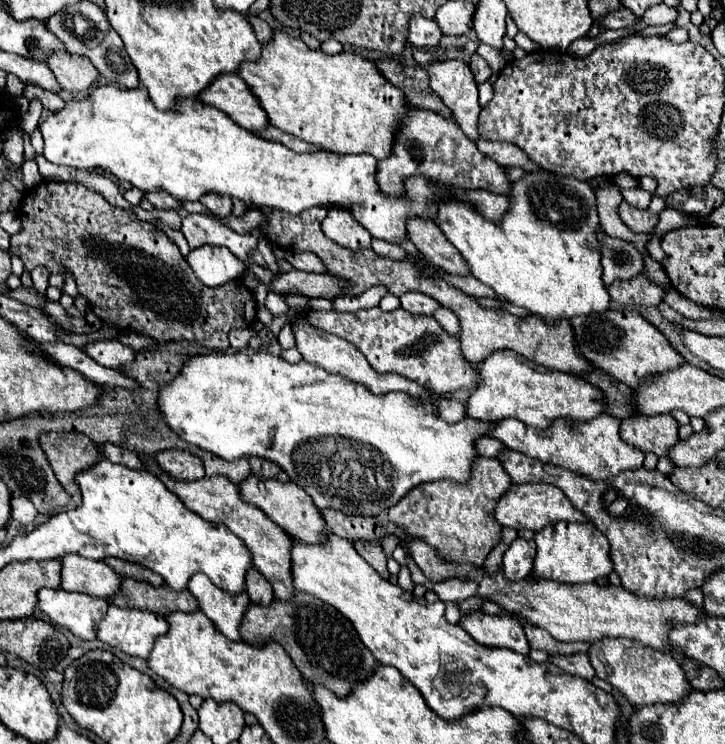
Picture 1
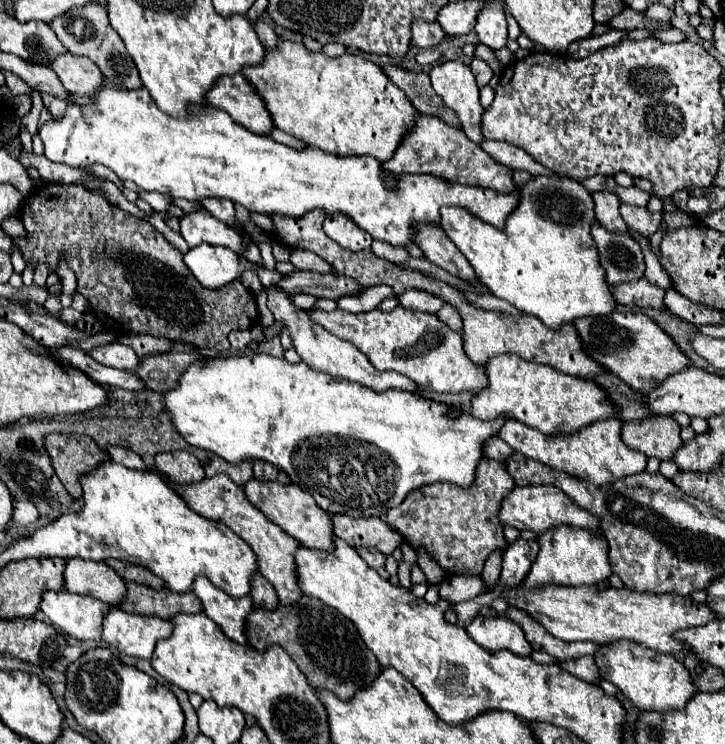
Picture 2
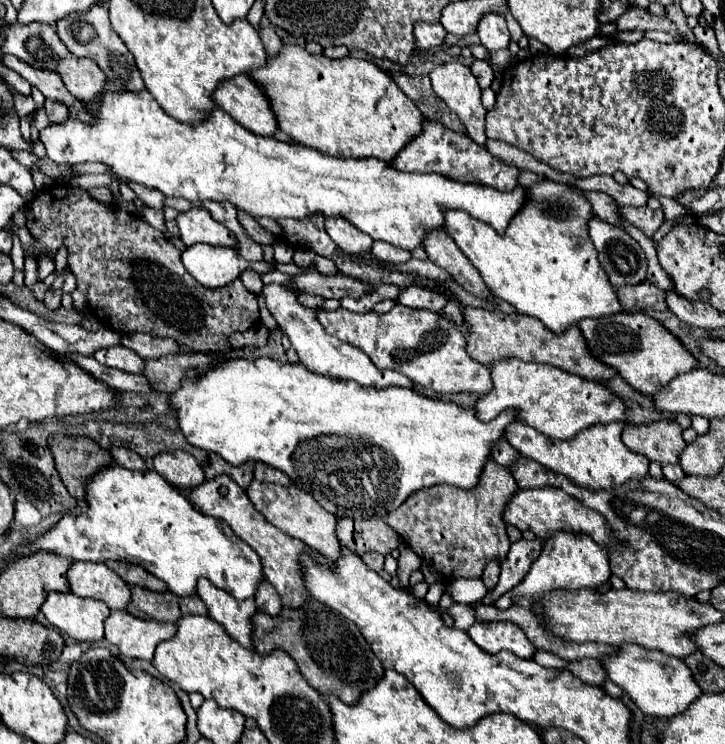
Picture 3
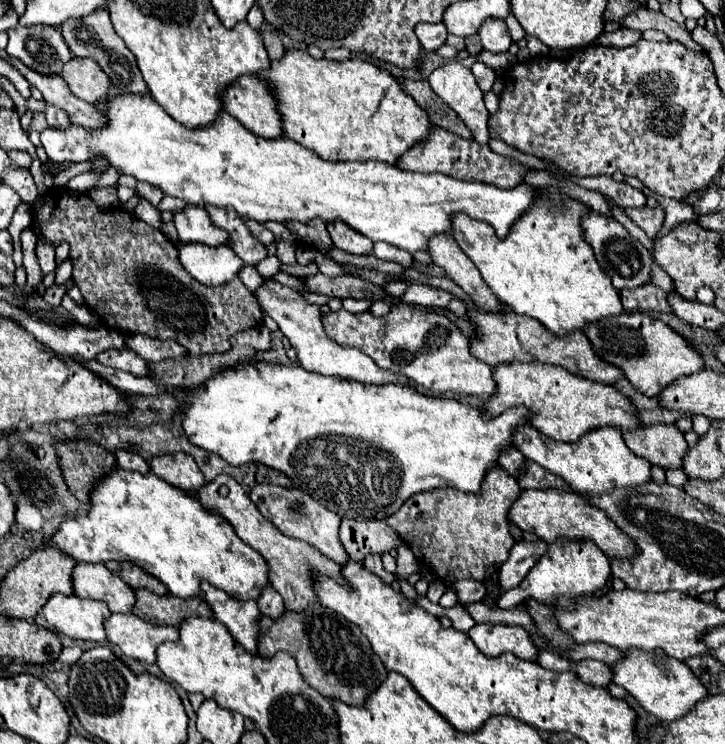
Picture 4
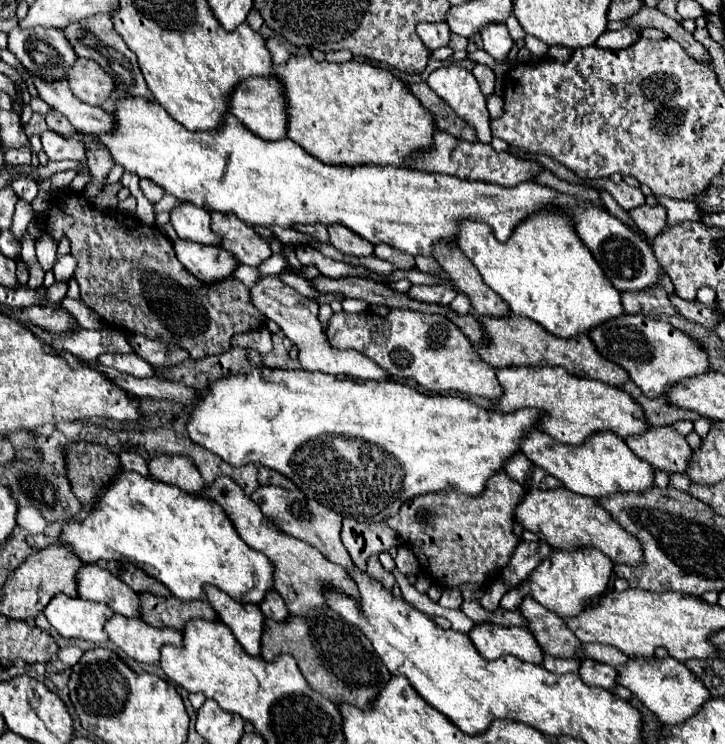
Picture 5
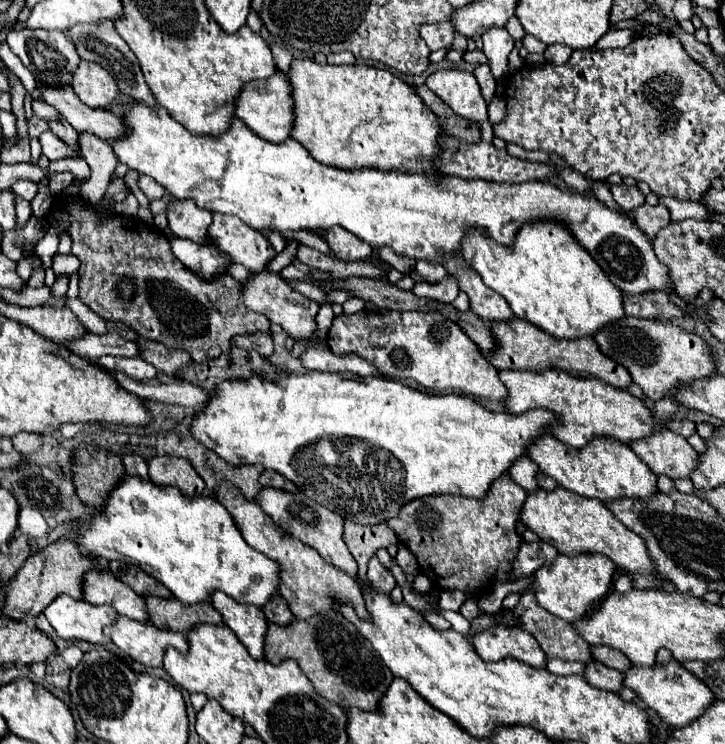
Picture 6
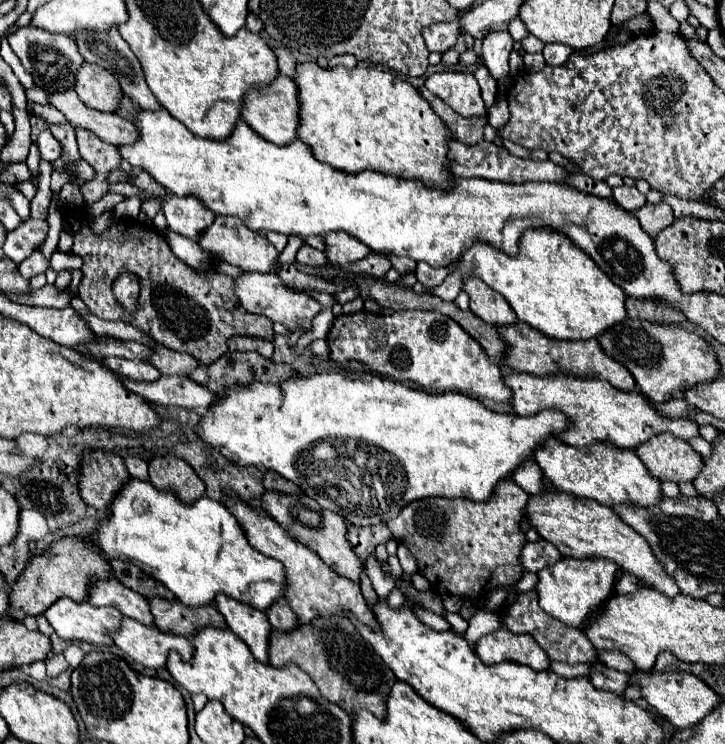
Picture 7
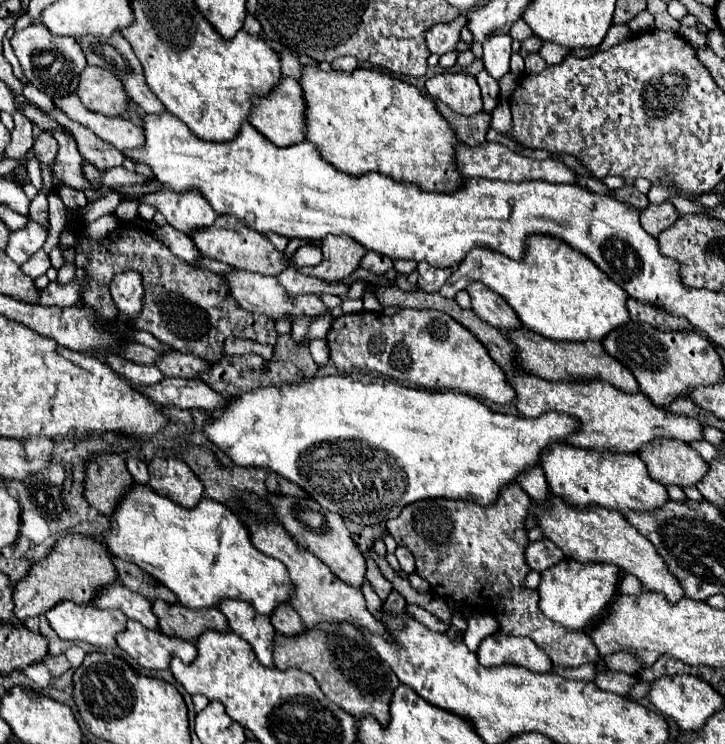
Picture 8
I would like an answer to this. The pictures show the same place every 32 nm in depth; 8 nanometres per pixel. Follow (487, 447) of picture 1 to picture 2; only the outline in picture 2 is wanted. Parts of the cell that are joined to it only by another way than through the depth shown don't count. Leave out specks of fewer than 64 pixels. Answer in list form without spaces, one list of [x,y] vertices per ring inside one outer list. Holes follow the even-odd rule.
[[[500,438],[488,440],[486,446],[488,446],[488,448],[484,450],[484,454],[486,454],[488,458],[496,460],[496,462],[502,462],[502,464],[506,464],[506,460],[514,454],[514,450],[508,448],[508,444],[504,444],[504,440],[500,440]]]

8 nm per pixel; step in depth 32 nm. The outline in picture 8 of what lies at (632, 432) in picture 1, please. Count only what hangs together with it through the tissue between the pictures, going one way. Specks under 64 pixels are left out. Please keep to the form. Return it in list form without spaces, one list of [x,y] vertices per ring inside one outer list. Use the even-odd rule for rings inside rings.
[[[678,440],[648,444],[638,456],[648,466],[652,480],[662,486],[696,486],[708,474],[708,462],[692,446]]]

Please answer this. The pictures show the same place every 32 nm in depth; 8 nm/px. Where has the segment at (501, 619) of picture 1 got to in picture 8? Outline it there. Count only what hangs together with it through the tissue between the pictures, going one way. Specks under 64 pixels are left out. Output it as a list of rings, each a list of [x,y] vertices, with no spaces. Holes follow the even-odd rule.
[[[496,632],[482,640],[476,656],[484,668],[512,664],[540,674],[552,672],[552,662],[548,660],[548,656],[536,644],[532,644],[532,640],[522,636],[508,636]]]

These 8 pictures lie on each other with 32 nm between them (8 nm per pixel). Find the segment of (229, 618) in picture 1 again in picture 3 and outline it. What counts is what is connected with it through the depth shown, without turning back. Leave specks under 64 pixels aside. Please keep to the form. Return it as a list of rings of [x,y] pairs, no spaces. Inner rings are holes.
[[[198,580],[198,596],[204,600],[210,618],[220,622],[226,632],[244,648],[252,648],[252,616],[256,616],[256,604],[252,598],[236,600],[224,590],[214,588],[208,580]]]

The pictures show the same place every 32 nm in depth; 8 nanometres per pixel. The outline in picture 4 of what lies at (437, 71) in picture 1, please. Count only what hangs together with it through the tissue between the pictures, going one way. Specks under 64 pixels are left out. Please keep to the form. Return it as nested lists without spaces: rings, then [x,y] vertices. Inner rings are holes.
[[[460,62],[444,64],[436,68],[428,82],[432,90],[466,122],[472,130],[474,140],[488,144],[488,110],[484,106],[484,94],[478,88],[470,68],[464,68]]]

